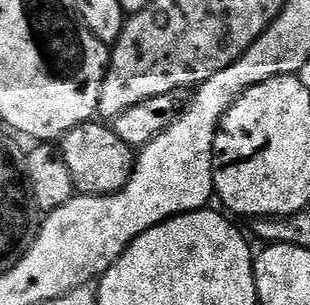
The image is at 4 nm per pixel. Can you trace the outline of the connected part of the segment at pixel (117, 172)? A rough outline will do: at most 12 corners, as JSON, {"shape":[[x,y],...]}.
{"shape":[[102,121],[60,140],[83,195],[114,195],[134,172],[135,148]]}

